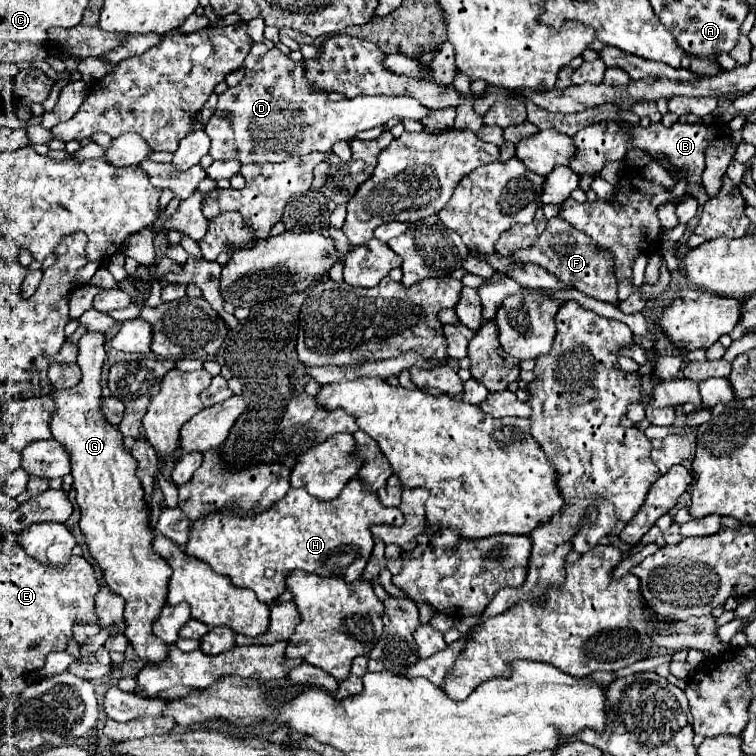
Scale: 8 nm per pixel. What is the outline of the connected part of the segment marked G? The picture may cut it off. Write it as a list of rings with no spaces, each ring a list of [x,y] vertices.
[[[86,333],[78,341],[77,364],[82,371],[82,378],[76,387],[52,391],[52,399],[56,405],[56,411],[52,415],[52,437],[66,449],[72,461],[72,477],[74,477],[74,489],[76,489],[76,501],[82,513],[80,529],[86,535],[86,543],[90,549],[90,555],[96,559],[96,563],[104,571],[104,579],[108,587],[122,595],[126,599],[124,619],[126,619],[126,637],[132,643],[134,651],[144,661],[162,661],[166,657],[166,643],[158,641],[152,633],[152,623],[156,621],[160,609],[166,603],[166,579],[170,579],[170,567],[162,557],[152,553],[150,545],[154,535],[148,529],[148,507],[144,503],[144,491],[136,477],[136,461],[126,451],[122,443],[122,433],[116,425],[110,425],[108,419],[102,413],[102,387],[100,387],[100,375],[102,375],[102,363],[106,357],[104,351],[106,335],[104,333]]]

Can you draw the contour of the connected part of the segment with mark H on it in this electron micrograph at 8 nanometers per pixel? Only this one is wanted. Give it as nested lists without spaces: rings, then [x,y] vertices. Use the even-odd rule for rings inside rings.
[[[350,479],[348,485],[342,489],[342,493],[328,503],[310,497],[306,489],[290,489],[286,497],[266,513],[258,513],[242,519],[234,515],[216,513],[212,517],[194,521],[190,525],[190,541],[186,543],[186,555],[198,557],[206,565],[210,565],[216,573],[226,575],[234,585],[252,589],[262,603],[270,603],[284,593],[282,575],[294,569],[302,569],[322,577],[342,577],[348,583],[356,581],[362,575],[374,549],[374,539],[370,529],[380,523],[400,527],[404,523],[404,515],[400,513],[398,507],[384,507],[378,501],[376,493],[362,493],[358,479]]]

